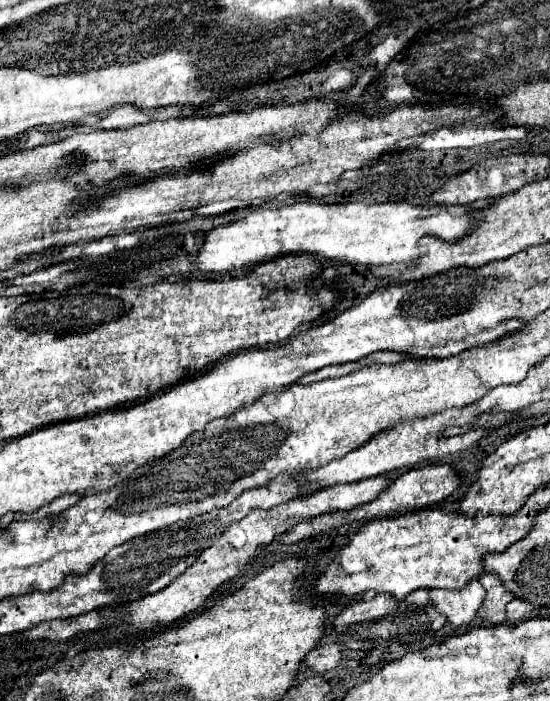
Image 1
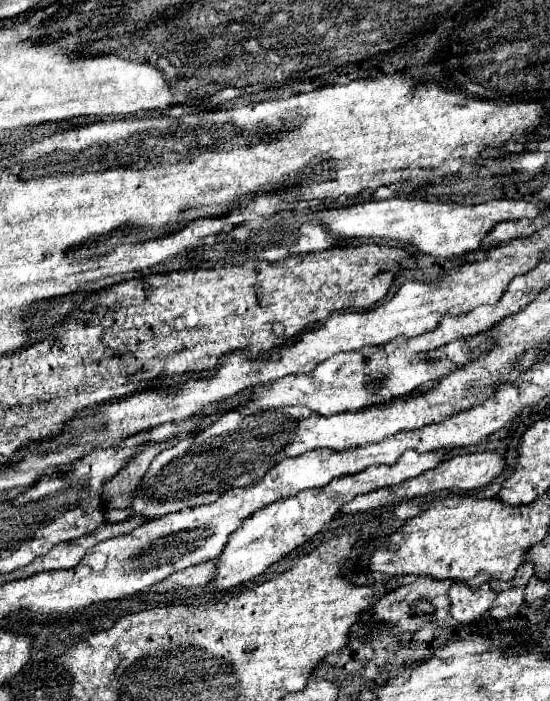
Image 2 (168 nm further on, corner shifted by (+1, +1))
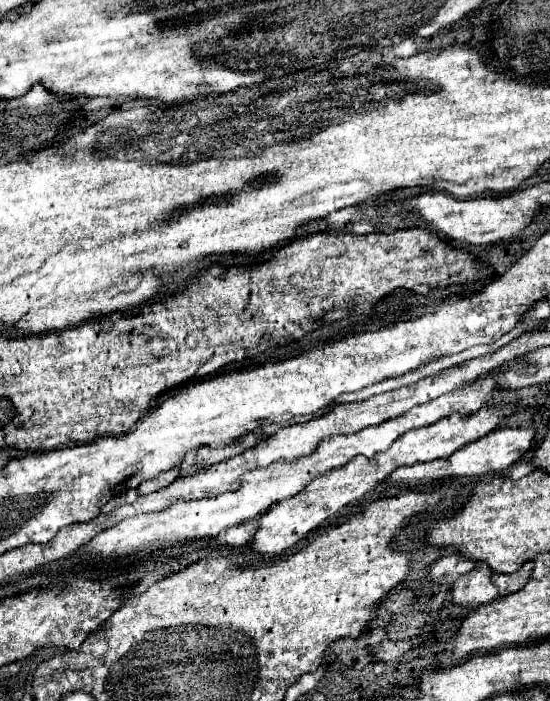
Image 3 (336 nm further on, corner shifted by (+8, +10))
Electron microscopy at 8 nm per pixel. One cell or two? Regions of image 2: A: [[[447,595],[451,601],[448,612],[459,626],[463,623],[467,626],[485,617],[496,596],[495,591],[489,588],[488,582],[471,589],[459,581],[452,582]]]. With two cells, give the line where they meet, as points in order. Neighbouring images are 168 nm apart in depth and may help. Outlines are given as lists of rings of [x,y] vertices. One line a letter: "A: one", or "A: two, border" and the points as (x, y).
A: one

